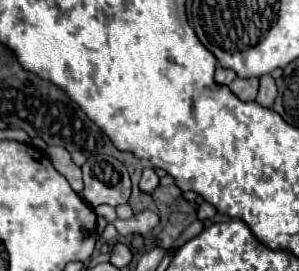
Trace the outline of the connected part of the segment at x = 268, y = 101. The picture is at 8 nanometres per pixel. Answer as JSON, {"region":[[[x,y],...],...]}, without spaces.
{"region":[[[265,74],[259,78],[259,94],[257,94],[257,102],[265,108],[271,108],[273,102],[275,102],[275,96],[277,96],[277,86],[275,86],[275,80],[271,74]]]}

